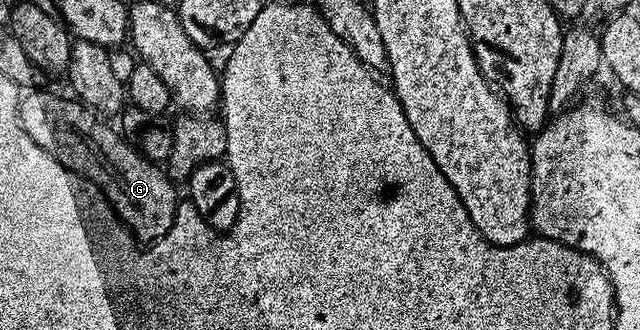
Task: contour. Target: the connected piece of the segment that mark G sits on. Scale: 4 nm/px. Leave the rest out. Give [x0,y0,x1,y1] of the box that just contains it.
[18,90,180,242]

